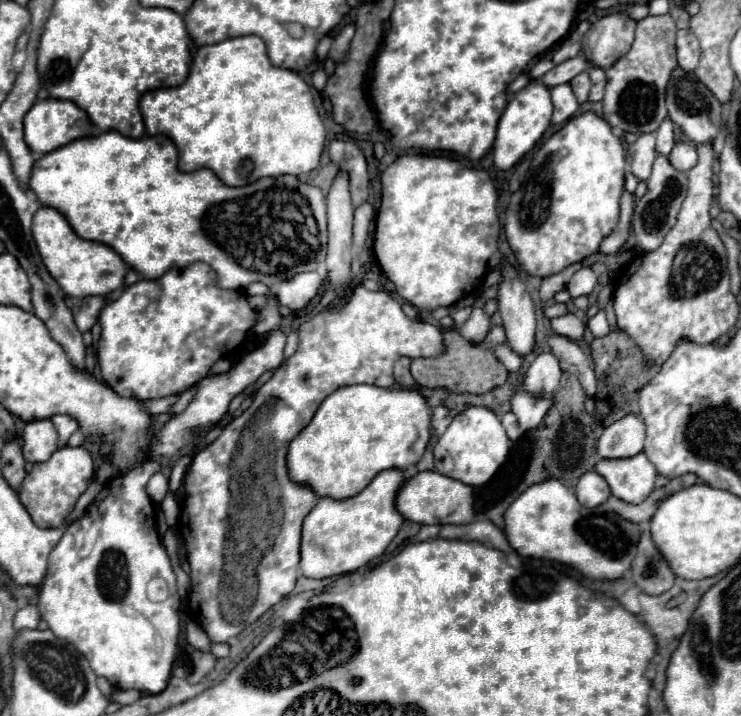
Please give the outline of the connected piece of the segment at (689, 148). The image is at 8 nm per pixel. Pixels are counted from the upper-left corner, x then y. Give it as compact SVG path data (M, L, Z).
M678 142L668 158L672 160L674 168L680 168L680 172L688 172L698 162L696 146L692 142Z

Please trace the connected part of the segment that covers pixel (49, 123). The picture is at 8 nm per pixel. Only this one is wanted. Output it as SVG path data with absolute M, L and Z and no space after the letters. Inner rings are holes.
M56 98L38 100L24 118L24 136L30 150L44 156L54 152L56 148L62 148L64 144L70 144L72 140L92 136L92 122L82 108L78 108L68 100L56 100Z

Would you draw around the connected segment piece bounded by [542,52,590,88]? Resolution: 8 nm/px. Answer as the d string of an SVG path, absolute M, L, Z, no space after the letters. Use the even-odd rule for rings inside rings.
M580 52L576 58L566 60L566 62L554 66L550 72L546 72L546 74L542 76L542 82L544 82L548 88L552 88L552 86L558 86L558 84L566 84L566 82L570 82L574 76L578 76L578 74L582 74L582 72L588 72L588 70L590 70L590 60L586 58L584 52Z

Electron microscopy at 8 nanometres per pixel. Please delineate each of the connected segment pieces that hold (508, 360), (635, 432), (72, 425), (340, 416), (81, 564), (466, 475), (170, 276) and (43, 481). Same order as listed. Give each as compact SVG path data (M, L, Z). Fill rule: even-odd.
M508 344L494 346L494 354L496 354L496 358L498 358L512 374L518 374L518 372L522 370L522 358L516 356L516 354L508 348Z
M624 416L622 420L604 428L598 440L598 458L600 460L616 460L630 458L642 452L646 436L646 426L640 416Z
M56 414L56 416L52 416L52 422L56 424L56 430L58 430L60 440L62 440L64 444L66 444L68 438L78 430L76 418L72 418L72 416L68 416L68 414Z
M352 384L342 386L332 392L314 414L312 422L298 432L290 442L286 464L290 480L302 488L310 488L316 498L348 500L360 494L372 478L388 468L412 468L426 450L430 438L430 408L424 396L416 390L402 388L378 388L370 384Z
M152 460L128 476L110 480L88 504L84 514L74 520L54 546L48 558L48 576L40 588L38 610L52 632L76 644L92 664L96 676L106 678L118 690L140 690L158 694L168 686L172 664L178 652L178 604L176 576L166 548L156 530L154 504L148 496L148 480L160 472L160 462Z
M470 406L452 418L446 432L434 444L434 470L468 486L484 486L504 464L510 452L510 438L500 418L484 406Z
M194 262L194 264L186 266L186 268L172 268L172 270L168 270L164 276L160 276L158 280L140 280L140 282L128 286L128 288L122 292L122 296L120 296L118 300L110 302L110 304L104 308L104 312L100 314L102 336L100 336L100 342L98 342L98 368L100 368L102 380L104 380L114 392L118 392L118 394L124 396L124 398L136 398L136 400L150 400L150 398L164 398L164 396L172 396L172 394L182 394L182 392L188 390L190 386L198 384L198 382L210 372L210 368L212 368L214 362L218 362L226 352L238 348L238 346L246 340L246 336L248 336L246 332L252 330L252 326L256 324L256 310L250 308L250 304L248 304L248 300L246 300L246 294L242 296L242 294L236 292L236 290L220 290L220 288L216 286L216 280L214 280L214 278L216 278L216 274L212 272L212 268L208 268L208 264L204 264L204 262ZM204 338L216 338L216 342L214 342L216 346L202 346L200 340L204 340Z
M64 446L58 452L54 452L50 460L34 464L32 472L24 478L22 490L18 492L20 502L24 504L24 508L40 528L60 528L64 518L80 498L80 494L88 488L92 470L94 470L94 462L86 448Z

